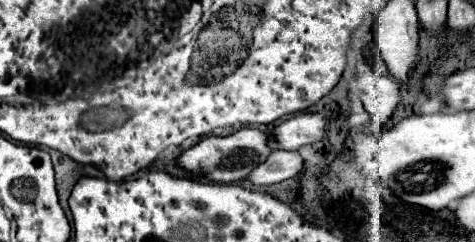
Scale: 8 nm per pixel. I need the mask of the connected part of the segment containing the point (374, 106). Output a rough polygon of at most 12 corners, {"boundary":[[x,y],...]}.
{"boundary":[[367,68],[357,88],[379,134],[401,100],[399,84]]}

